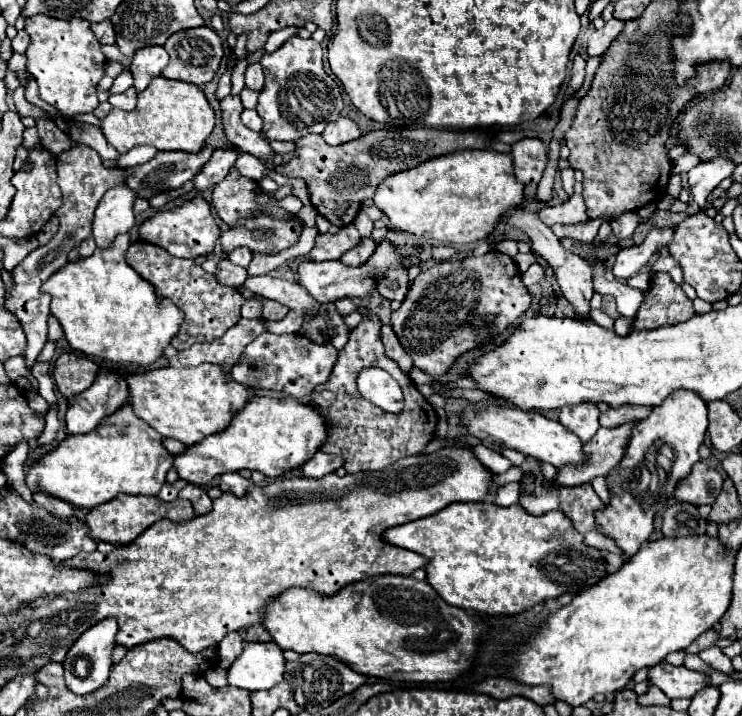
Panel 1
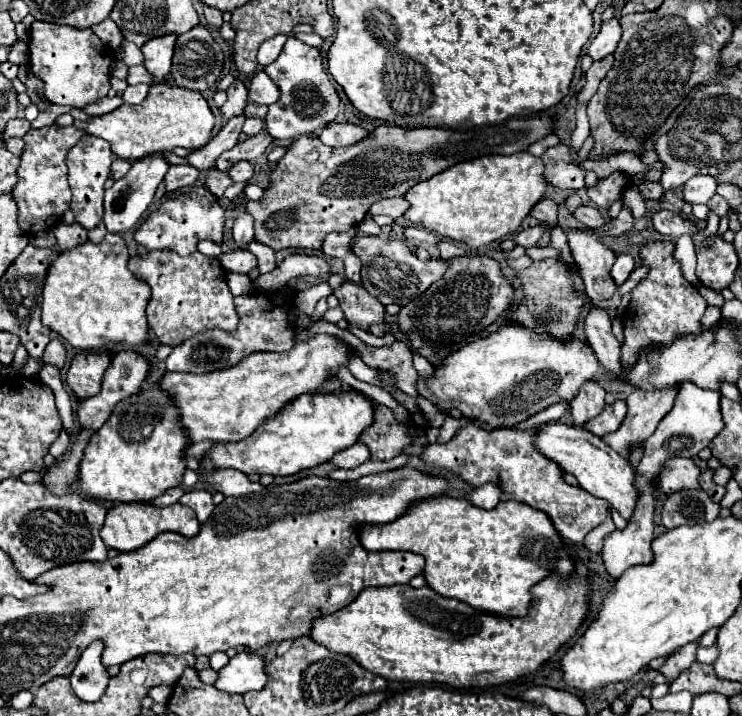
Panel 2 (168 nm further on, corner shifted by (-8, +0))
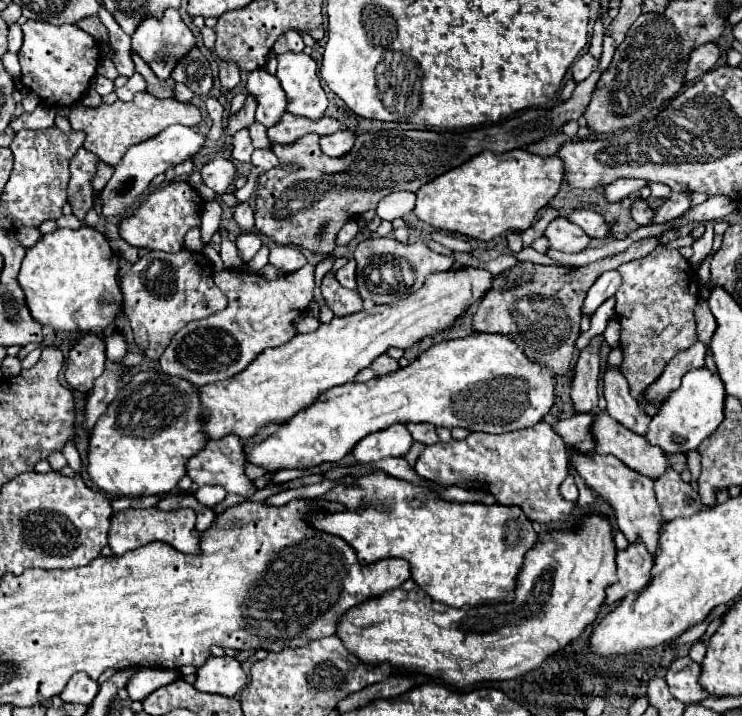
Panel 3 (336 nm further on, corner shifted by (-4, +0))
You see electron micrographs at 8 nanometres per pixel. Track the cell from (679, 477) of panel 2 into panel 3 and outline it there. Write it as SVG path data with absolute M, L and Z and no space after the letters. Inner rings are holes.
M607 410L595 412L595 424L591 424L591 428L597 454L613 454L625 466L649 478L657 478L669 468L669 460L659 446L647 444L643 436L611 420Z

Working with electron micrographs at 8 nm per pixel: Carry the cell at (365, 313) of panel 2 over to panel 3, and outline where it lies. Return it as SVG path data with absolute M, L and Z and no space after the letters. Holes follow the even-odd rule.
M327 272L321 282L321 294L325 298L325 304L333 310L335 316L347 316L347 314L363 310L363 300L361 300L359 292L343 288L335 280L335 274L331 274L331 272Z

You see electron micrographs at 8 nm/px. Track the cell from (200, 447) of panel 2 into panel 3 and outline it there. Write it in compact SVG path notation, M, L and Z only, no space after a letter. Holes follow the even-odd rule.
M227 434L219 440L209 440L203 448L203 452L195 454L189 464L187 464L187 474L193 482L197 482L197 486L223 486L227 492L235 492L241 496L249 496L255 492L253 482L245 476L245 452L243 446L239 442L239 436L235 434Z

